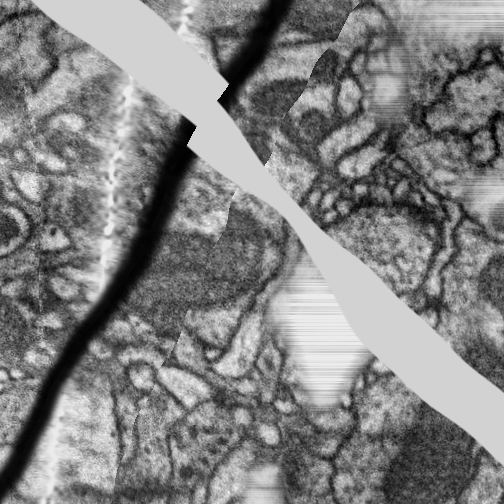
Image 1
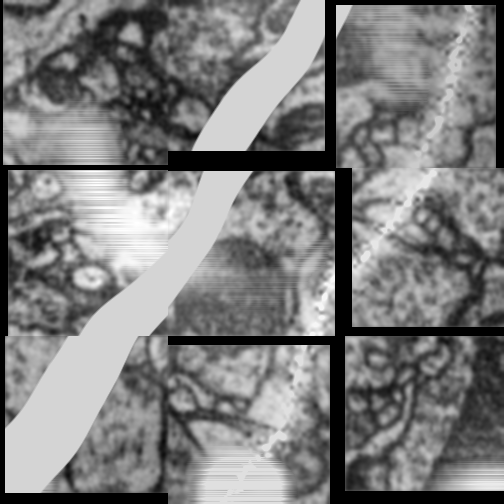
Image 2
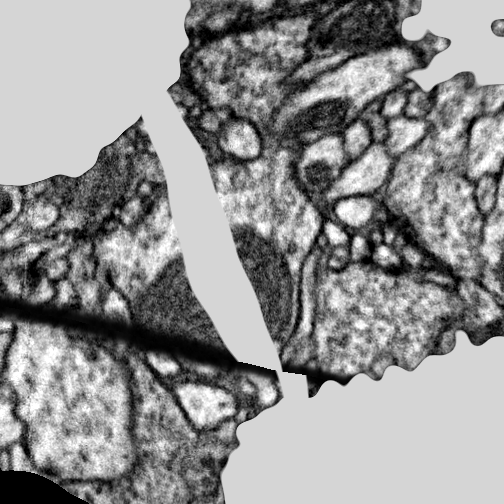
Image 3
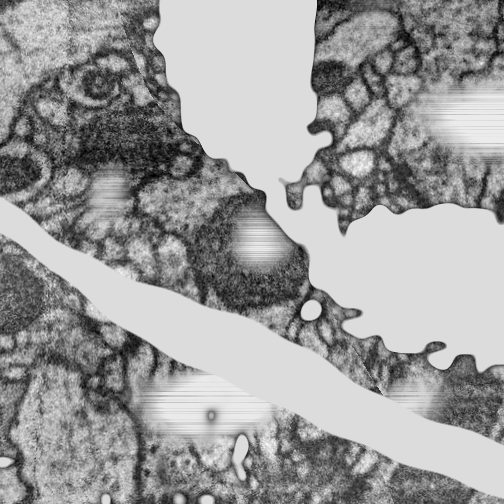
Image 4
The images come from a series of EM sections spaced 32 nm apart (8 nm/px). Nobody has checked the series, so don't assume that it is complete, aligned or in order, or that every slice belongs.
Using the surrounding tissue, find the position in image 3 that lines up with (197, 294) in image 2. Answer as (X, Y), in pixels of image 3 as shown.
(155, 317)

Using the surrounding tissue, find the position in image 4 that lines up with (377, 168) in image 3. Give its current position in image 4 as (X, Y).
(379, 122)

